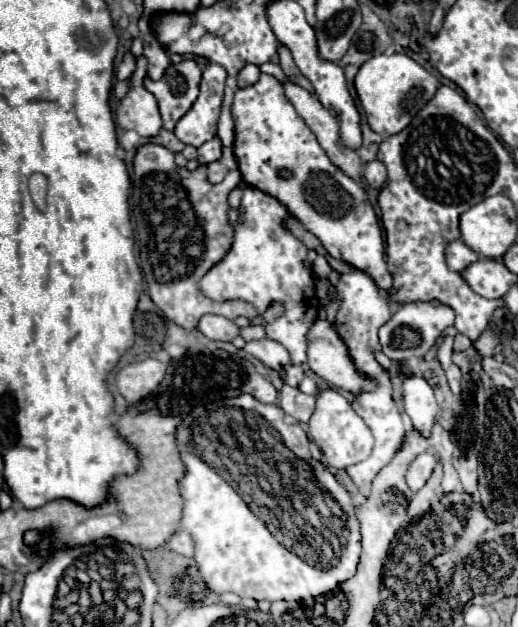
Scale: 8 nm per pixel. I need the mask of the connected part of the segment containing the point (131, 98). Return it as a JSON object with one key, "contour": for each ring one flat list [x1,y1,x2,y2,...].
{"contour":[[141,55,137,59,137,71,131,77,131,89,121,99,115,119,121,129,133,129,141,137,157,137,163,129,159,107,155,97,143,87,143,77,147,73,147,59]]}

